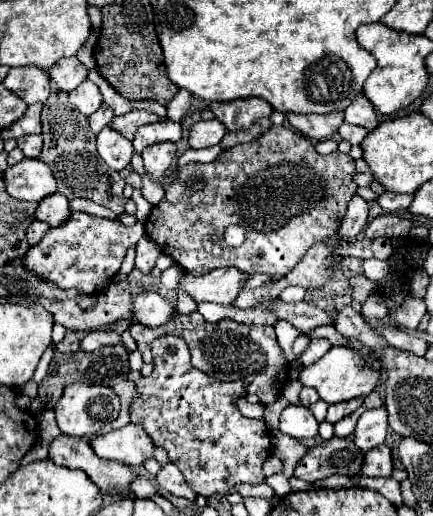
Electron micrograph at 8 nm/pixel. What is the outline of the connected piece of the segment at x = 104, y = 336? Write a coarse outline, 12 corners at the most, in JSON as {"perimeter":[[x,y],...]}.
{"perimeter":[[110,329],[90,331],[80,341],[82,351],[122,345]]}

